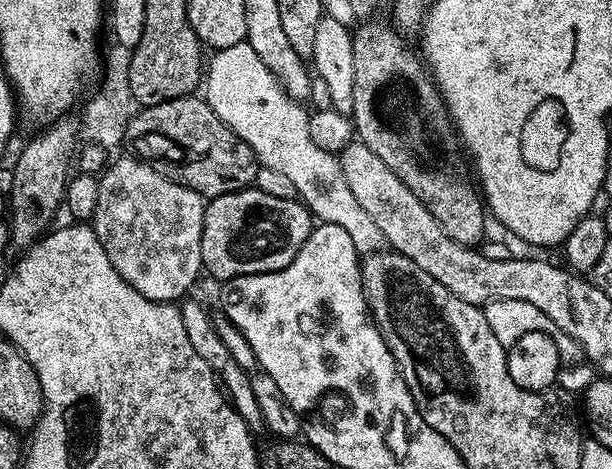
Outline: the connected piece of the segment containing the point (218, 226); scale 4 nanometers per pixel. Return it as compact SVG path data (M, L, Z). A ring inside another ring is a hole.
M244 186L238 192L213 196L204 206L203 271L223 282L234 276L282 270L290 266L313 227L312 213L296 198L276 198L255 186Z

